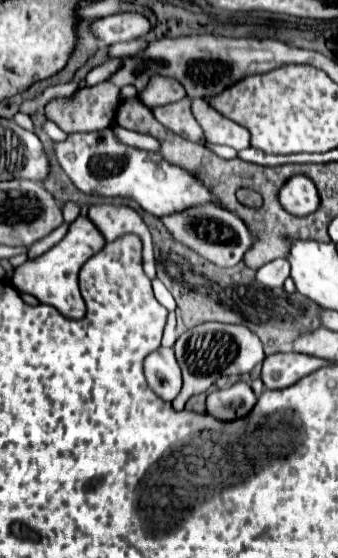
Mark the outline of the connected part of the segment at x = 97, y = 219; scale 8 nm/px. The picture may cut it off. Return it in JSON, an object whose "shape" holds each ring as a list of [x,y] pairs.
{"shape":[[[98,204],[92,206],[88,218],[94,226],[102,232],[106,242],[118,240],[124,234],[136,234],[142,240],[142,266],[150,280],[156,278],[154,268],[154,252],[152,252],[152,236],[142,220],[142,216],[128,208],[128,206],[112,206],[112,204]]]}

